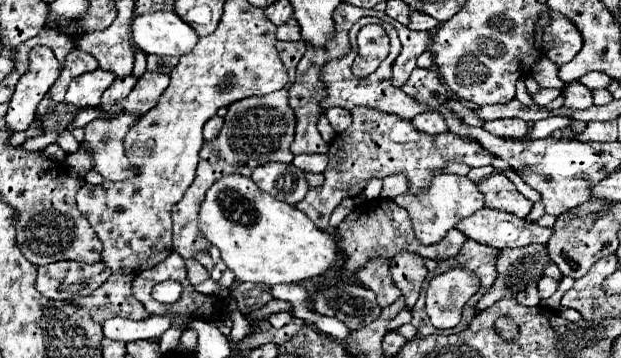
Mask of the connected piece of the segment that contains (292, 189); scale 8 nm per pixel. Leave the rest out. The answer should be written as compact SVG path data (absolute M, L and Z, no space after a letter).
M269 163L257 167L251 179L259 185L261 191L289 205L297 205L307 195L309 189L305 173L285 163Z

